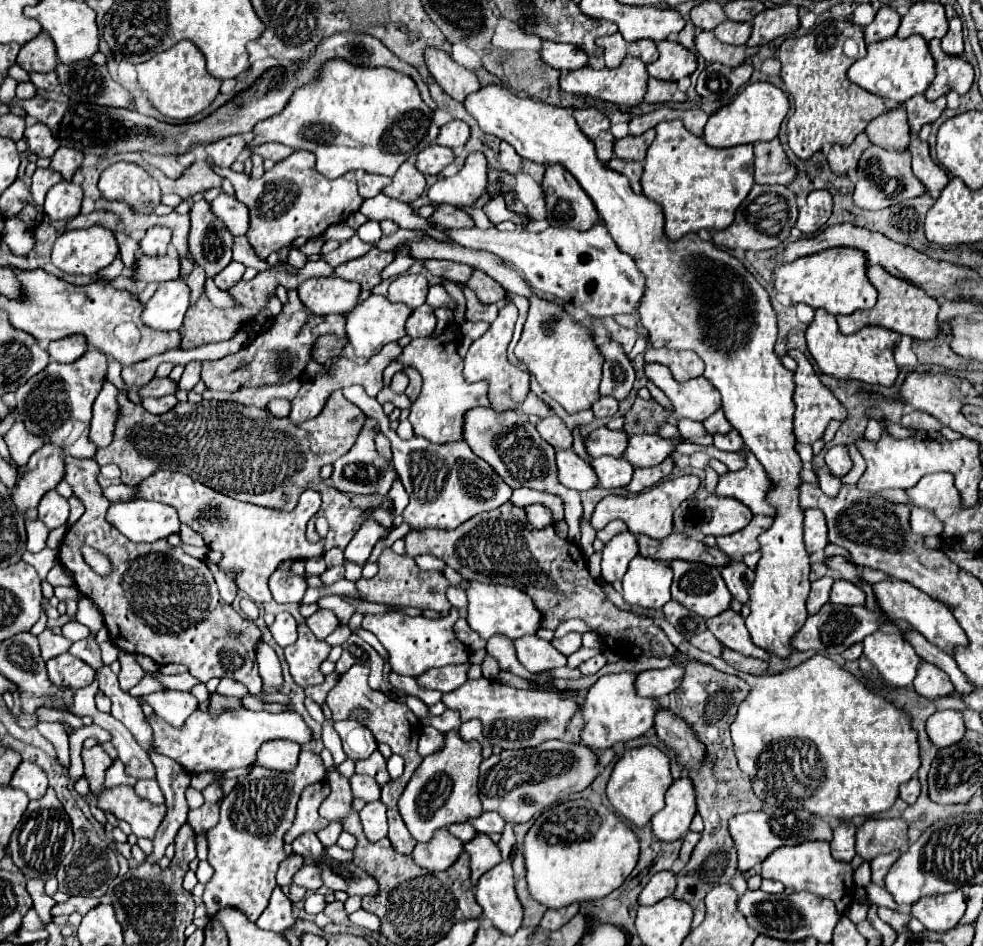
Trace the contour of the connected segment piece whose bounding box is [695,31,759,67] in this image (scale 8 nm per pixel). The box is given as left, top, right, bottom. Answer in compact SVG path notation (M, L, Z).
M701 31L695 39L695 45L699 55L703 55L709 63L723 63L727 67L739 67L743 61L759 51L759 47L733 47L721 43L711 31Z

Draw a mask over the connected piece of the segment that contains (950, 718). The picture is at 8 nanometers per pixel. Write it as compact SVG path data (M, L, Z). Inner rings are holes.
M949 709L947 711L937 711L927 721L927 733L939 749L955 745L965 735L963 715L959 711L949 711Z

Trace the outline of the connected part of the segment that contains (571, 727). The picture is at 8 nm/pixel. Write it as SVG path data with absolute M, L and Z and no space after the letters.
M577 709L575 715L569 719L569 725L567 725L567 733L571 733L573 743L581 743L581 737L579 737L581 729L583 729L583 715L581 715L579 709Z

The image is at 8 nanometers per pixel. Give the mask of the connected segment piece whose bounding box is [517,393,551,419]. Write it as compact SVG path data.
M529 393L529 397L523 401L523 405L517 405L517 411L521 411L521 413L533 413L539 419L543 419L545 415L551 413L551 409L537 395L533 395L533 393Z

